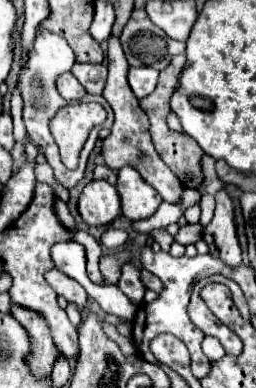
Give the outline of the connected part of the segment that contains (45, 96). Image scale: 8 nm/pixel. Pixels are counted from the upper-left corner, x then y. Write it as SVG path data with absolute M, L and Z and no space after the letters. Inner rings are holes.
M38 27L36 39L34 39L34 49L32 49L30 61L28 61L28 71L20 77L20 83L26 83L26 85L24 85L24 91L22 91L22 99L24 99L24 125L26 125L28 137L42 149L42 153L46 155L50 167L54 169L56 179L58 179L66 189L74 187L74 185L82 179L84 169L86 169L88 155L90 155L90 151L94 149L94 143L96 143L98 131L100 131L100 127L92 129L92 133L90 133L86 145L82 147L82 157L80 157L80 161L78 161L78 167L76 167L74 171L66 169L64 163L60 161L58 145L56 145L56 141L54 141L54 137L52 137L52 133L50 133L50 129L48 129L48 121L50 121L50 117L54 117L54 113L56 113L60 107L66 105L66 101L64 101L64 99L58 95L58 91L56 91L56 85L54 85L56 75L70 71L74 63L76 63L76 61L74 61L74 53L72 53L70 45L68 45L60 35L46 33L44 29Z

